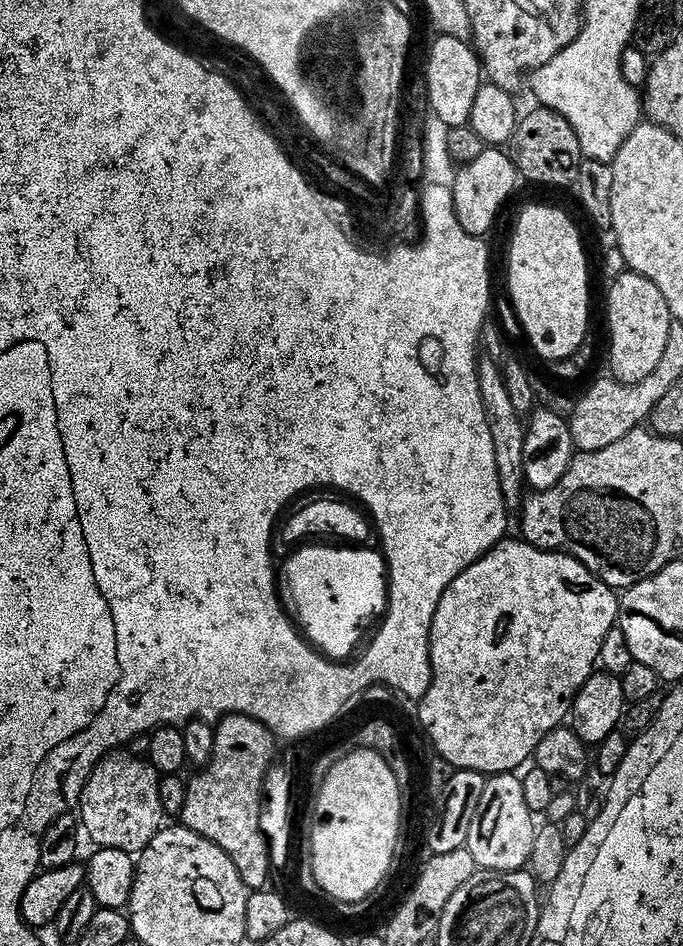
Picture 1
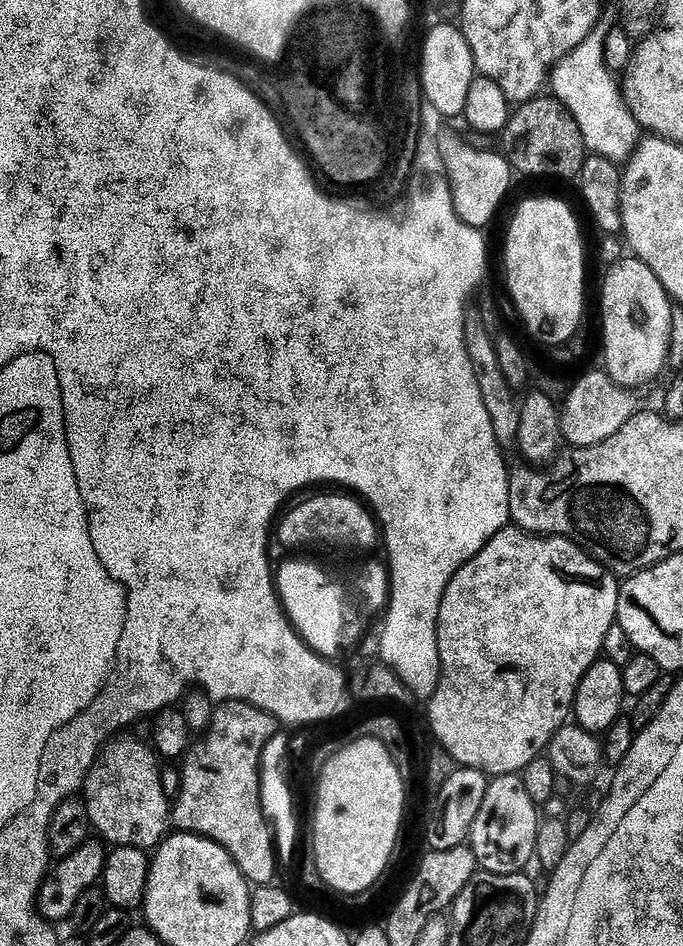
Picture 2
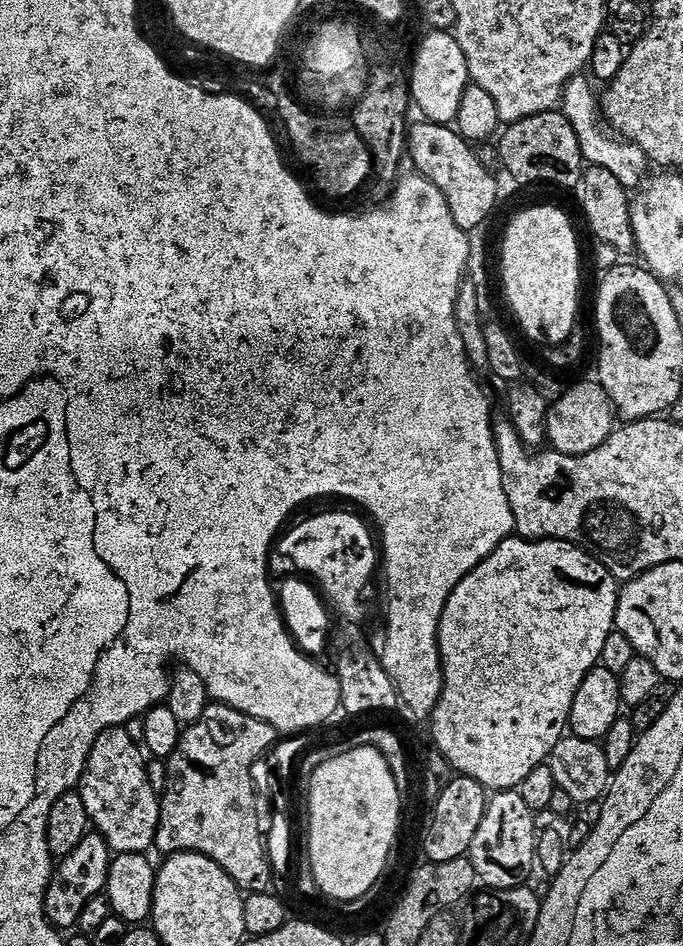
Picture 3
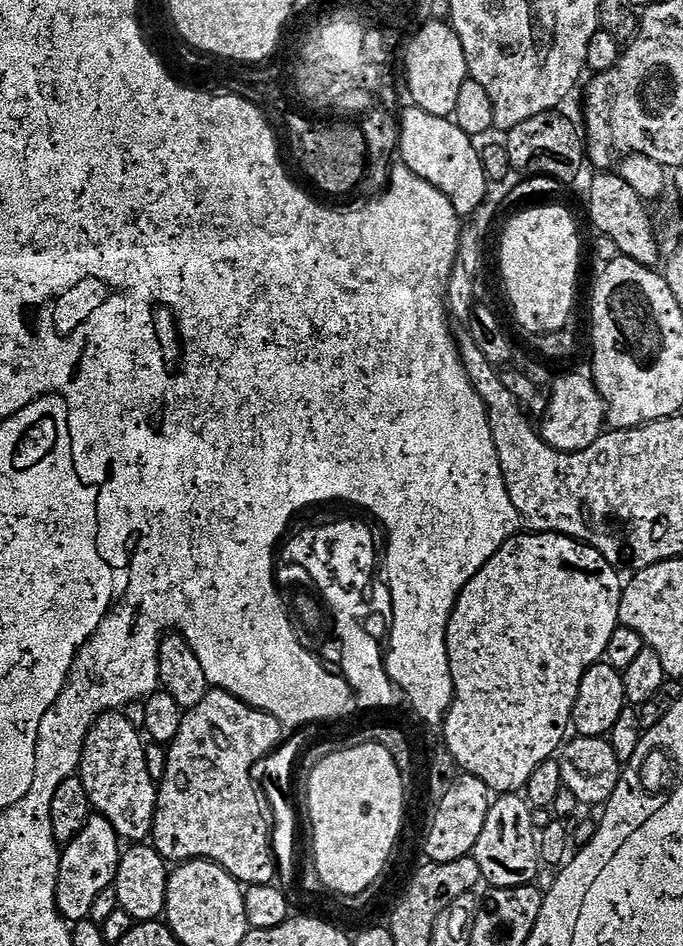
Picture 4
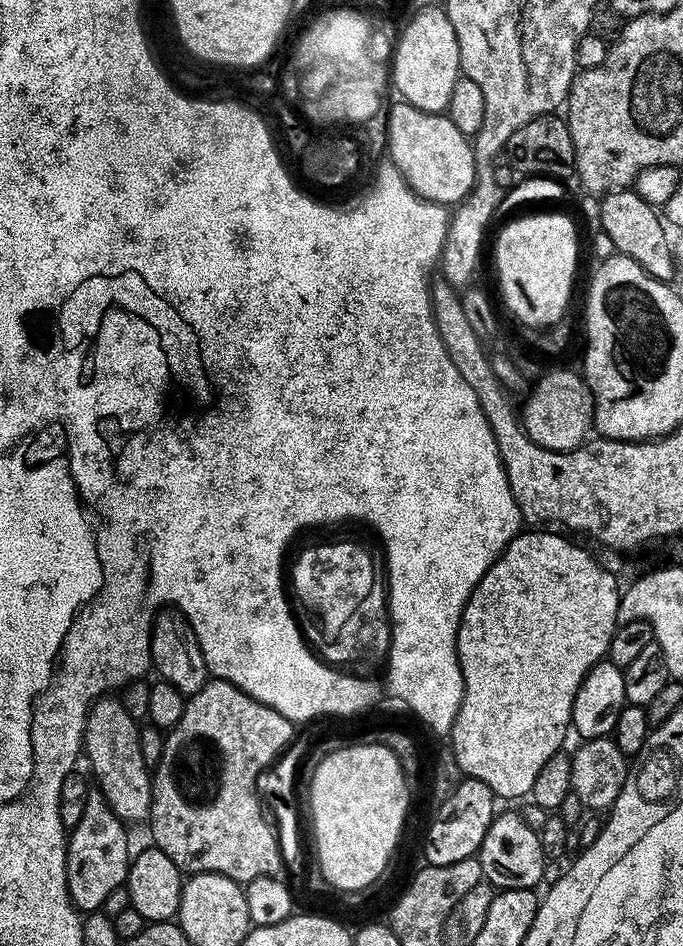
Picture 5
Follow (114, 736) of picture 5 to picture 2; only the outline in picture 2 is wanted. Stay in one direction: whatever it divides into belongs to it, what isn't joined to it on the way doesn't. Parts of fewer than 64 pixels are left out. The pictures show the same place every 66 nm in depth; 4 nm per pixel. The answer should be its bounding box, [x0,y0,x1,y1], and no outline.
[82,739,170,850]

